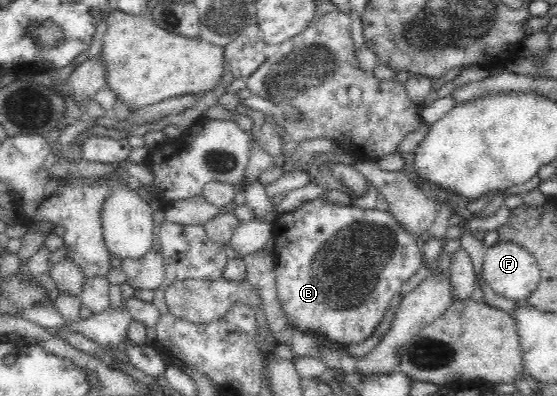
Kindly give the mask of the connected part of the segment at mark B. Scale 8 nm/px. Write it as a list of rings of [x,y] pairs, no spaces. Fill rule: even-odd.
[[[321,196],[307,200],[291,211],[277,213],[271,226],[277,302],[283,316],[295,330],[323,336],[343,346],[370,337],[391,305],[391,299],[422,267],[418,237],[412,237],[403,229],[389,211],[335,205]]]

